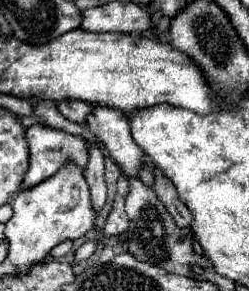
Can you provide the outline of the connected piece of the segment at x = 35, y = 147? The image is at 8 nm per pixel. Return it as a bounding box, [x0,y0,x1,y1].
[23,125,89,189]

